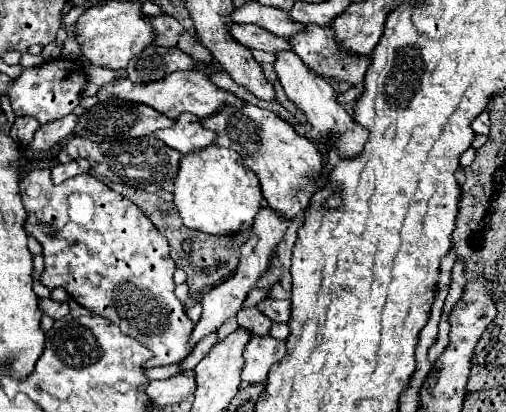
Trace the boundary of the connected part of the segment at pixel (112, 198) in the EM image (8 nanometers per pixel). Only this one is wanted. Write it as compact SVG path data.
M48 169L26 173L20 179L20 197L26 207L24 231L26 235L34 237L44 249L46 271L42 275L42 283L48 289L66 289L68 295L82 307L94 311L100 317L110 319L126 335L134 337L144 347L148 347L154 357L146 361L146 367L180 363L192 353L194 345L190 343L190 335L194 331L194 323L186 317L184 305L174 295L172 275L176 265L170 259L168 241L150 223L150 219L142 213L140 207L136 207L130 199L112 191L100 179L88 173L54 185Z

